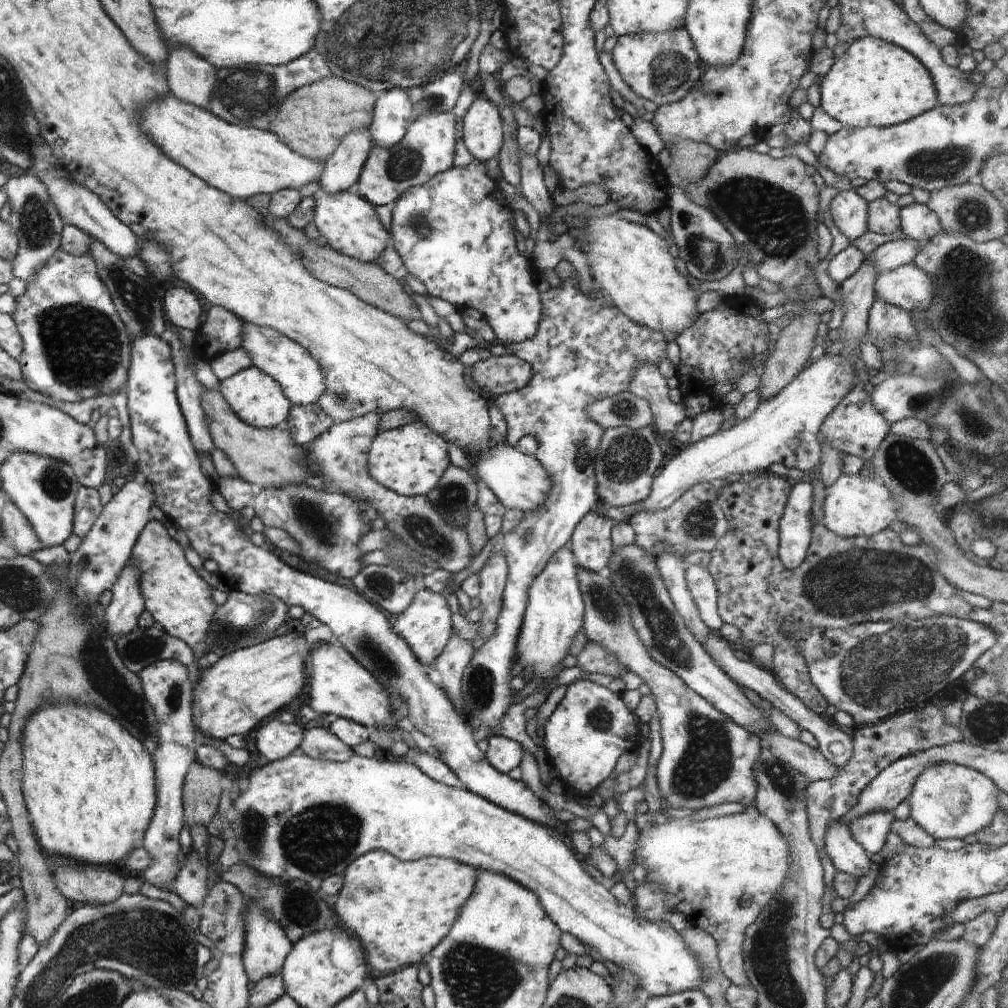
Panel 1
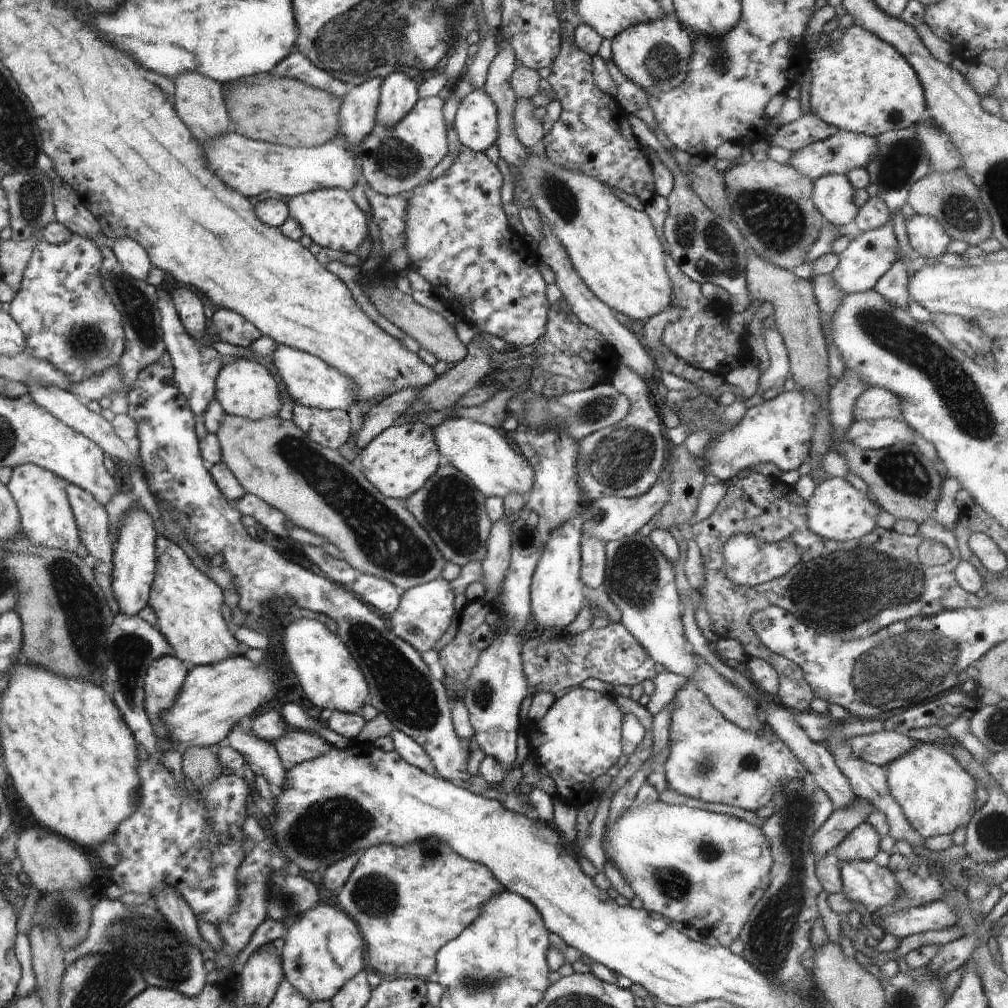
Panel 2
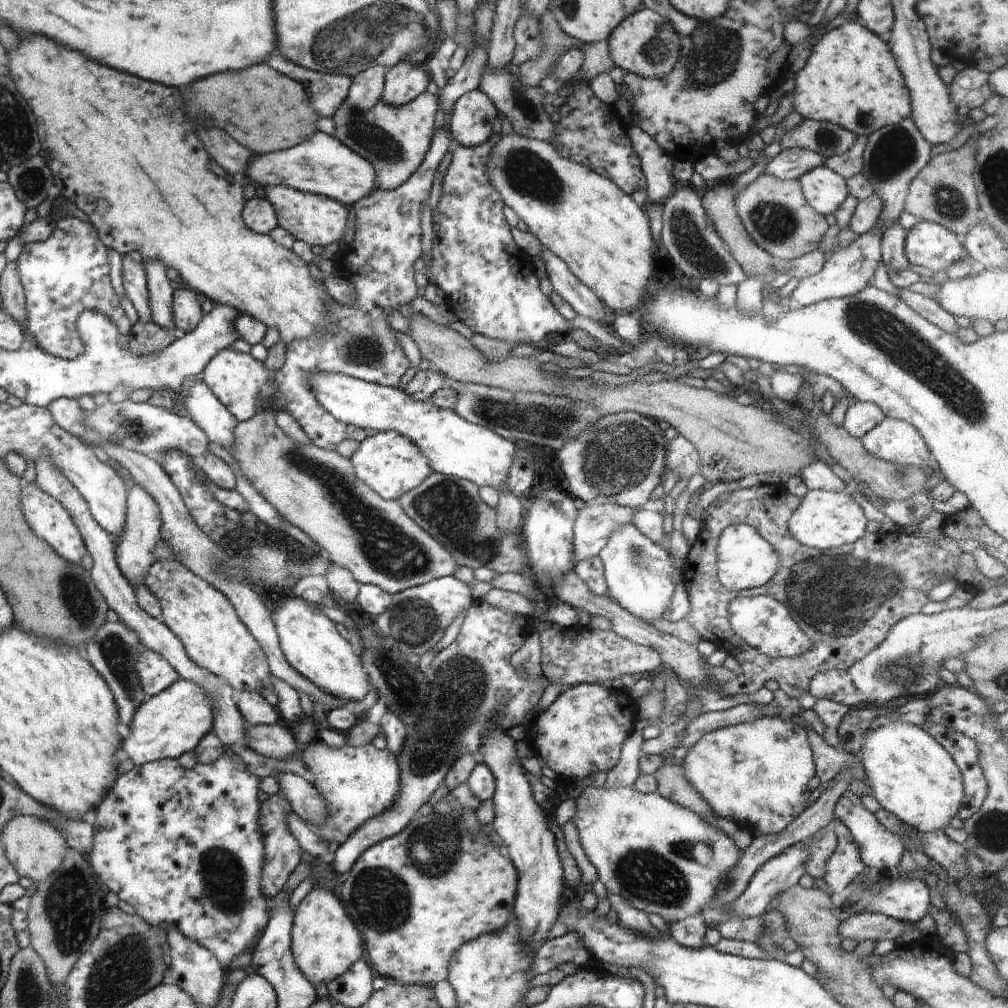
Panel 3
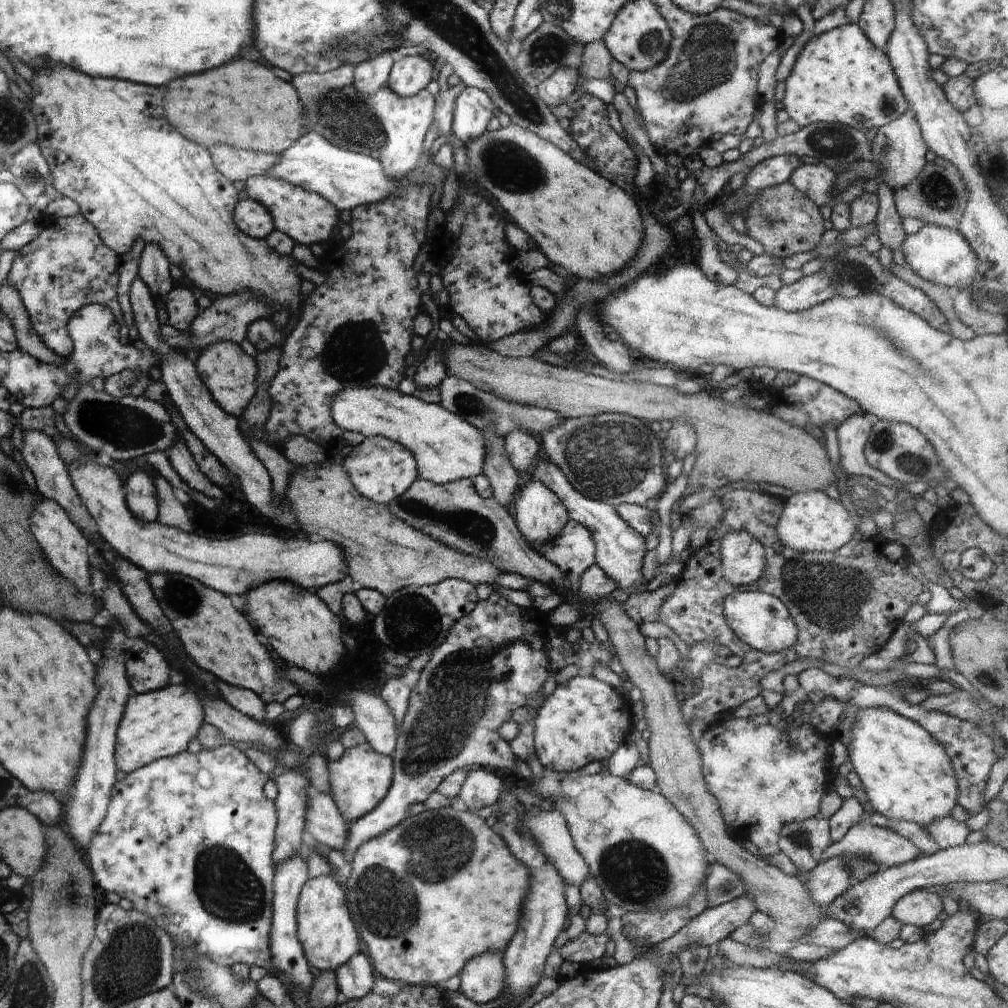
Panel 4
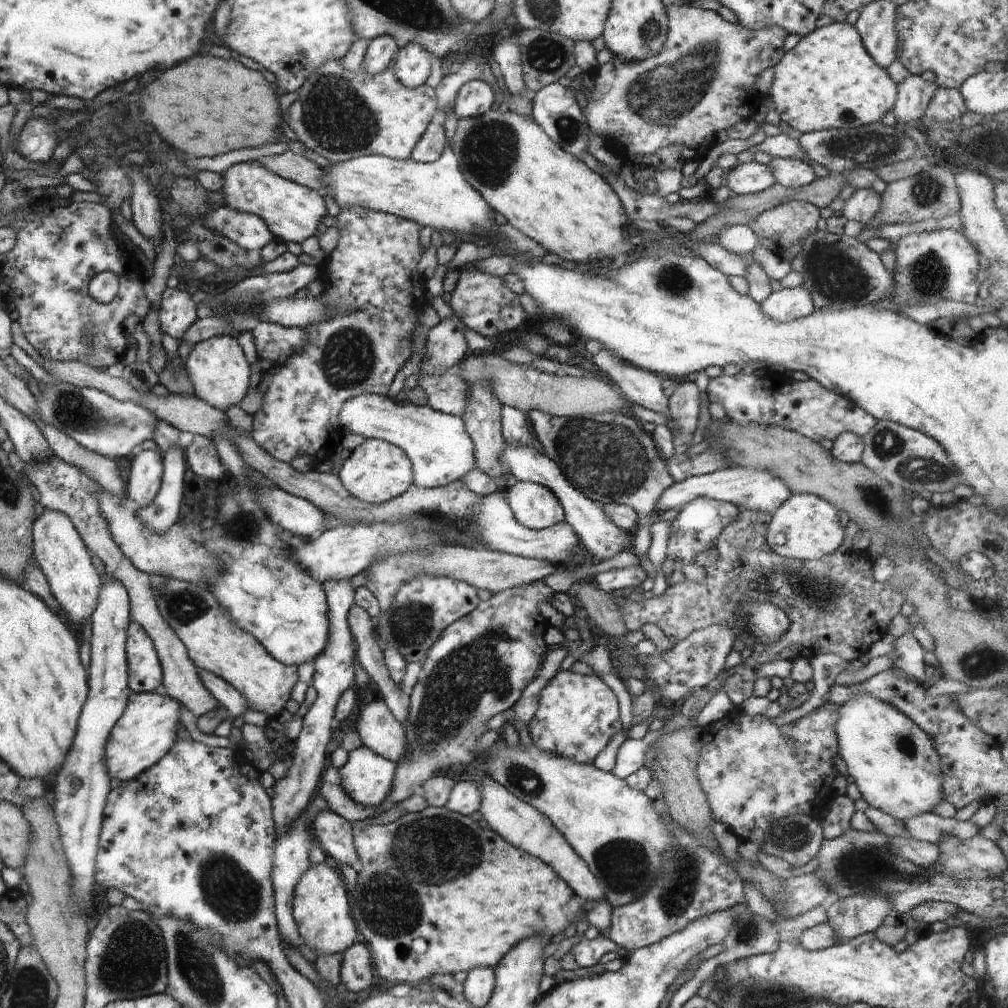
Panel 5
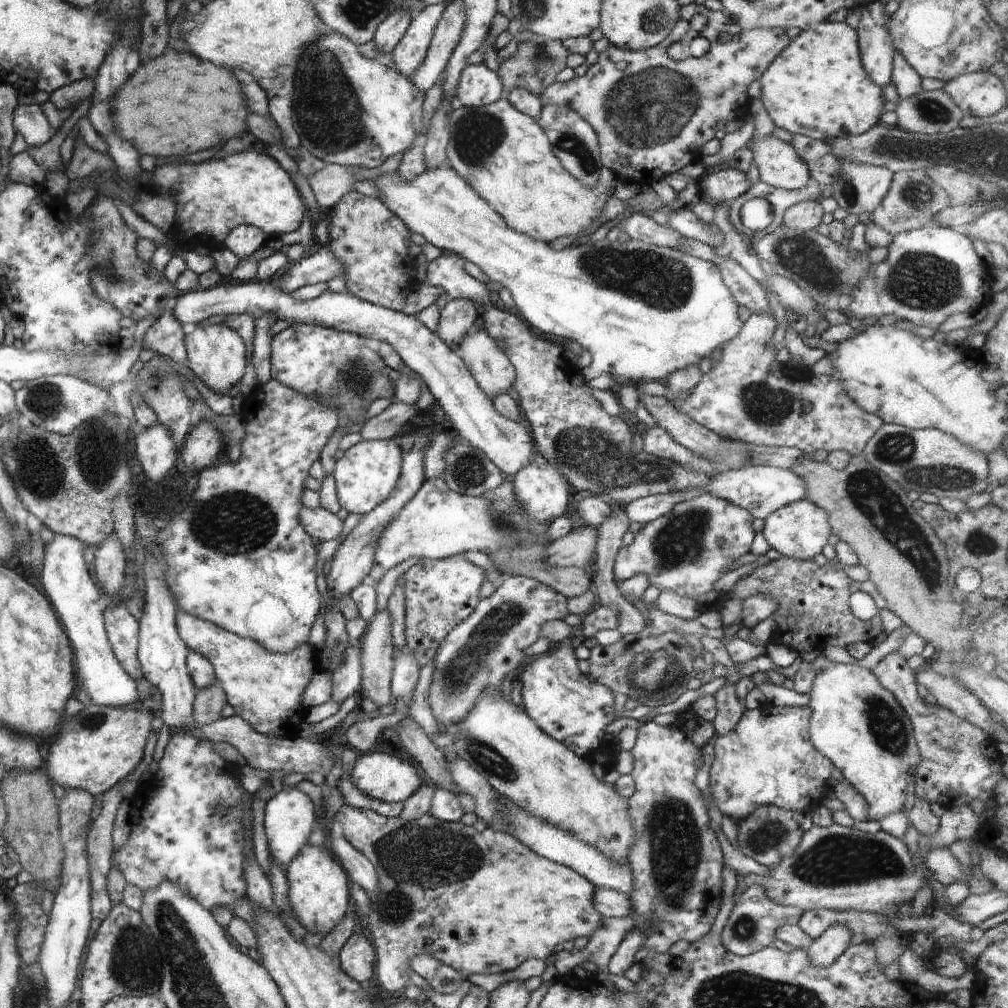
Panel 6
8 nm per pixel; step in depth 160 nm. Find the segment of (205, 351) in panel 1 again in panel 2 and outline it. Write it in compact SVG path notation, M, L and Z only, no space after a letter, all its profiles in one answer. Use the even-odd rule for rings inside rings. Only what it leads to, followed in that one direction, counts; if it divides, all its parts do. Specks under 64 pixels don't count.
M219 308L208 320L213 342L228 342L234 346L248 348L261 332L243 316L230 309Z

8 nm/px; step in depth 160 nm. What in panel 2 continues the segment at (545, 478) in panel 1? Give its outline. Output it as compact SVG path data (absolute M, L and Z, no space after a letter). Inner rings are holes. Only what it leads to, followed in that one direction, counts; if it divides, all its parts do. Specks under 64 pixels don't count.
M462 417L447 418L434 429L435 441L443 462L462 471L485 497L503 499L511 493L530 493L535 474L529 460L510 446L510 438L503 430Z

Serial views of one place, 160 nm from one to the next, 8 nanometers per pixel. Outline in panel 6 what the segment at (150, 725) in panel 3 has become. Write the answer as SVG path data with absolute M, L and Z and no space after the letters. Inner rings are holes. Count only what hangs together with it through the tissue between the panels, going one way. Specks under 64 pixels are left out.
M138 701L123 707L100 706L87 702L88 708L66 722L62 734L47 748L48 776L62 787L80 787L95 797L132 773L141 762L146 740L152 731L153 714Z

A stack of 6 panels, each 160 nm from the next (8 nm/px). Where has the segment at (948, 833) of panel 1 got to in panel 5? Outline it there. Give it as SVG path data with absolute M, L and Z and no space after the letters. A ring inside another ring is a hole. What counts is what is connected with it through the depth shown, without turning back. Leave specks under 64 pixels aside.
M869 695L853 697L839 708L837 715L835 735L839 753L862 798L870 806L901 821L932 813L933 808L943 800L943 774L937 750L928 735L903 712Z

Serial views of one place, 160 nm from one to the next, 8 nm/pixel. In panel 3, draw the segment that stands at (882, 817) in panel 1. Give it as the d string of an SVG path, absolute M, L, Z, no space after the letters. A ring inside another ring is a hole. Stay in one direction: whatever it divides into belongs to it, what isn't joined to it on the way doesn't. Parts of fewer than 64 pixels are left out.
M835 820L831 829L837 836L837 847L827 860L823 879L831 890L830 896L846 889L854 878L867 867L861 859L859 846L855 843L846 825Z

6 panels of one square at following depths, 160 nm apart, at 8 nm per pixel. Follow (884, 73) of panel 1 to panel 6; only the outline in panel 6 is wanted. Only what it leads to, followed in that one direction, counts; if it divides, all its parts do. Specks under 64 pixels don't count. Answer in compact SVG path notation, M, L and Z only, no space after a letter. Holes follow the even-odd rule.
M824 21L813 28L796 32L790 44L774 58L773 63L758 79L762 86L761 100L775 126L794 135L804 135L824 141L846 135L859 135L879 122L885 112L885 99L878 86L865 71L860 58L857 29L847 23Z

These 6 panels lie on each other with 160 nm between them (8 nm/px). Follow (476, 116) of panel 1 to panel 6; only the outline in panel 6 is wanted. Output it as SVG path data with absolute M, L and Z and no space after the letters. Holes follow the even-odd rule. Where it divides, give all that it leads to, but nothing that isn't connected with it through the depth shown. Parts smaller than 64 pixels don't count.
M476 63L462 69L455 95L464 107L483 107L504 97L503 86L496 72Z

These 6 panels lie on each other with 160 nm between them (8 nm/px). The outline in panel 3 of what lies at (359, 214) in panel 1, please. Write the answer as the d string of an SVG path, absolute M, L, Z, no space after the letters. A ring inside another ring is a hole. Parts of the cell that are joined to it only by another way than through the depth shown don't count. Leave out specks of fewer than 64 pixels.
M282 185L264 188L264 190L265 198L274 205L279 226L295 236L296 240L303 240L311 247L316 244L326 247L342 240L348 228L350 210L345 204L324 195L305 193Z

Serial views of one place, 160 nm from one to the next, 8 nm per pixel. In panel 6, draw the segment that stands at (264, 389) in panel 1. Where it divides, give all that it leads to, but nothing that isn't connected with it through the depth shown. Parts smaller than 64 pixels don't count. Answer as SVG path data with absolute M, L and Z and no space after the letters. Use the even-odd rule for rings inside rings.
M207 321L202 322L198 328L192 326L186 332L187 366L207 388L222 394L240 384L245 375L247 350L242 337L224 323L209 326L207 324Z

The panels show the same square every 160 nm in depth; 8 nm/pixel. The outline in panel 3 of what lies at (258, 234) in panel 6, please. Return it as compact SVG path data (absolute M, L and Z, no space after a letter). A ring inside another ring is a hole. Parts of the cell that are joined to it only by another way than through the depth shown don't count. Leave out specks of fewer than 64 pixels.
M266 198L248 199L242 211L244 224L254 232L268 235L279 226L274 205Z

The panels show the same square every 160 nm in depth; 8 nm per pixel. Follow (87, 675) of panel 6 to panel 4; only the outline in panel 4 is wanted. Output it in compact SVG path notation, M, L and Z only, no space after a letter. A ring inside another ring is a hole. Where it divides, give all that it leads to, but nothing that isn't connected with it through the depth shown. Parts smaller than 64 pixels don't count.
M41 498L38 501L36 510L33 512L33 533L37 543L41 545L46 558L50 560L54 568L62 573L68 580L73 580L74 584L81 588L82 592L90 595L93 592L90 586L90 572L88 572L88 556L86 556L86 538L82 532L70 522L65 509L55 500Z

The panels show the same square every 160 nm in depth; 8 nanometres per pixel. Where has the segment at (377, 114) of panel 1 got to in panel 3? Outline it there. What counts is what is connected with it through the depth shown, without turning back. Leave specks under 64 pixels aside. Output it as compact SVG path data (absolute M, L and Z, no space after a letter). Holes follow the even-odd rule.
M407 59L388 68L381 96L386 104L402 106L427 90L432 77L417 67L419 65L410 64Z

